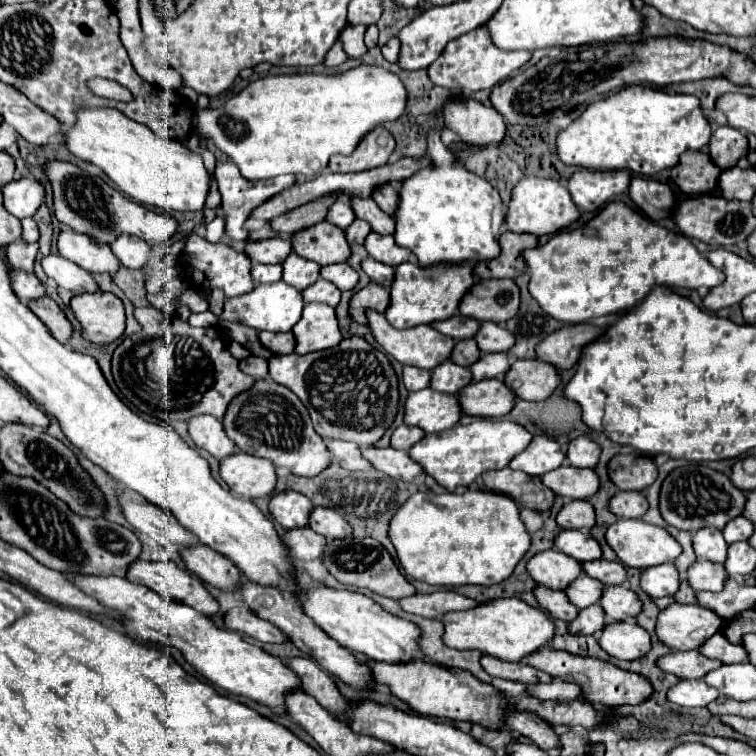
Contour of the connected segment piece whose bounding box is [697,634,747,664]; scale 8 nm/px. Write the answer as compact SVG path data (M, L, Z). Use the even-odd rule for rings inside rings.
M723 634L719 636L711 636L711 640L707 640L707 644L703 644L703 648L697 648L703 656L707 658L715 658L723 664L735 664L735 662L747 662L747 652L743 646L735 646L731 644Z

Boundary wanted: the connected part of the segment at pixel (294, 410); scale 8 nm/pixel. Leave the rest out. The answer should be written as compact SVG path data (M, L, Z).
M271 378L255 380L247 392L239 392L239 396L231 400L223 416L223 428L239 450L267 458L275 466L285 466L297 476L317 476L331 464L331 454L323 438L315 432L303 402L287 386Z

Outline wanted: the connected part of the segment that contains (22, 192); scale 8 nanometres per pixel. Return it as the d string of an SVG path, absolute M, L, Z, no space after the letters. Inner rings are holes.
M33 178L13 180L3 186L3 204L15 218L31 218L43 202L43 186Z

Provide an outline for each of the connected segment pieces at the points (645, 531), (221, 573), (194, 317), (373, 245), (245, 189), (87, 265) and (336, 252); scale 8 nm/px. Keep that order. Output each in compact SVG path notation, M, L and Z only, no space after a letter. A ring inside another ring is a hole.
M617 520L607 528L607 544L615 550L615 554L619 556L619 560L625 566L633 566L633 568L647 568L647 566L655 566L655 564L665 564L665 562L673 562L679 554L681 554L681 546L679 542L661 526L653 526L647 524L643 520Z
M195 544L195 548L183 548L181 560L187 570L197 574L203 582L209 582L221 590L235 590L239 586L239 568L231 564L223 554L207 548L205 544Z
M210 311L191 313L188 322L194 327L208 327L218 323L217 317Z
M371 232L367 236L365 250L369 252L371 258L375 258L377 262L389 264L389 266L397 266L397 264L407 262L411 258L411 250L397 246L393 236L381 236L377 232Z
M217 162L217 184L219 184L219 192L221 192L221 204L223 204L223 214L225 214L225 232L231 236L231 240L247 240L247 234L243 230L243 222L247 220L249 212L253 208L257 208L259 204L263 204L265 200L269 200L271 196L283 192L285 188L295 184L295 176L275 176L271 180L259 180L259 182L247 182L241 174L239 168L233 162Z
M61 230L57 238L59 254L87 272L109 272L113 274L119 268L119 260L111 252L107 244L99 244L97 240L91 240L87 234L79 234L75 230Z
M319 222L311 228L303 228L291 236L293 252L301 258L313 260L319 266L345 262L351 254L349 244L341 228L335 228L329 222Z

